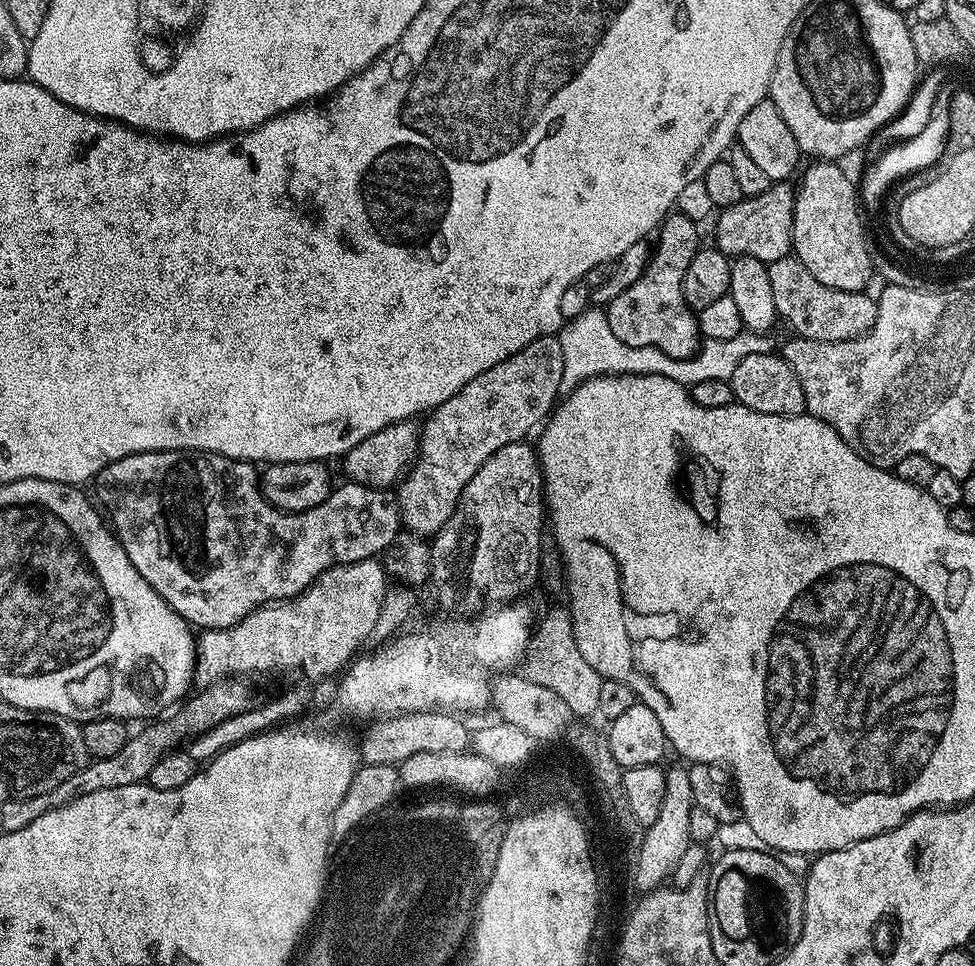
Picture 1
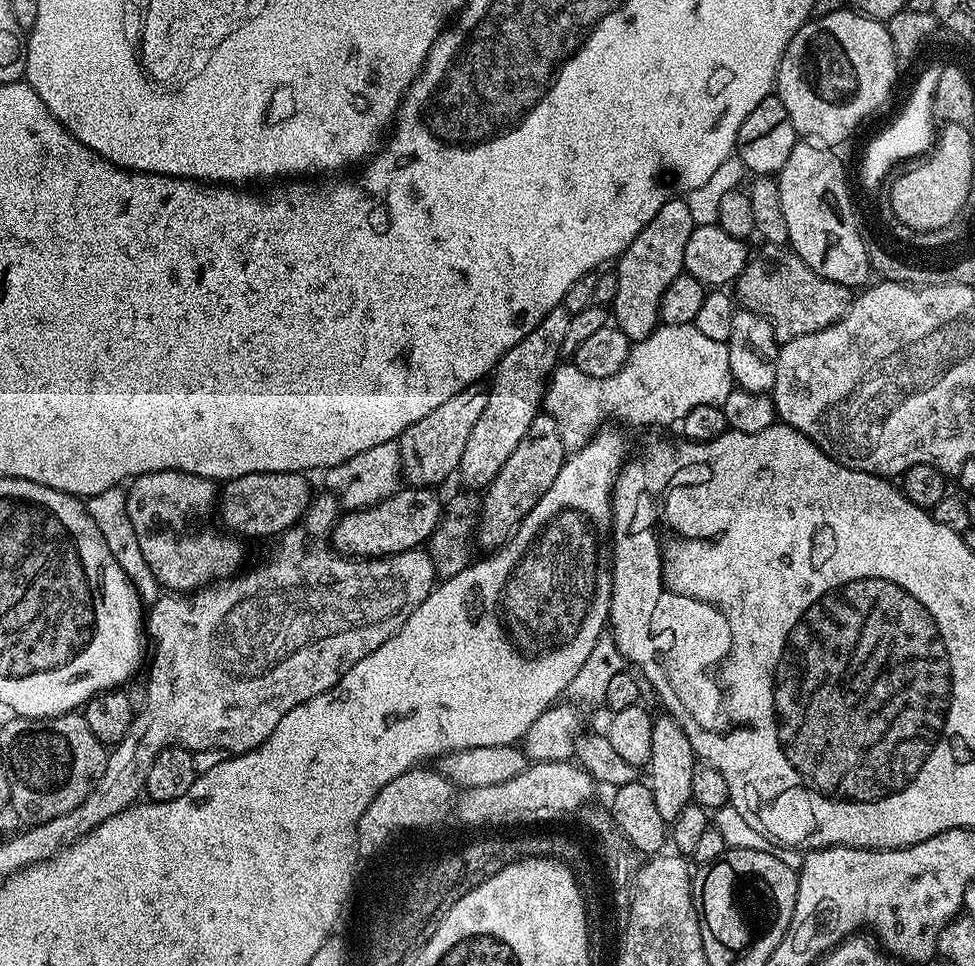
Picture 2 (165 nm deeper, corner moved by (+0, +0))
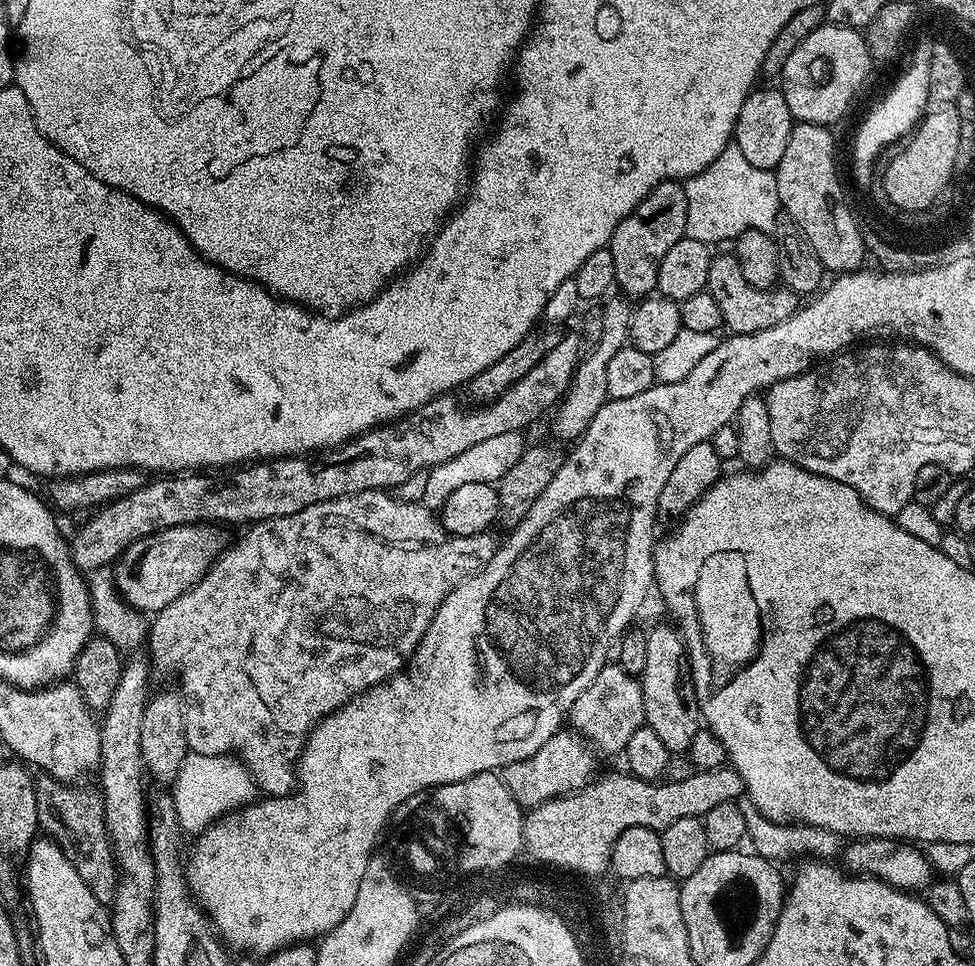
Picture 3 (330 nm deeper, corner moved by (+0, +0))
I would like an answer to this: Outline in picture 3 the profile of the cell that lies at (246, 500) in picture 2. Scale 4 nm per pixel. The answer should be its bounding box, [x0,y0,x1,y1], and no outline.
[114,523,230,614]

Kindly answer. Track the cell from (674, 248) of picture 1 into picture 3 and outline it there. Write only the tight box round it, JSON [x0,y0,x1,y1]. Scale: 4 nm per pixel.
[610,180,687,298]

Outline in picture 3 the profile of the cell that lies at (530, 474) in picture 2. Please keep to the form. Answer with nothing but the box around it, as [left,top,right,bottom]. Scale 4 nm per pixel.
[552,294,633,442]

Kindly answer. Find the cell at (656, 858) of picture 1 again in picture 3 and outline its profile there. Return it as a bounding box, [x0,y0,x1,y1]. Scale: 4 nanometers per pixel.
[638,627,702,754]

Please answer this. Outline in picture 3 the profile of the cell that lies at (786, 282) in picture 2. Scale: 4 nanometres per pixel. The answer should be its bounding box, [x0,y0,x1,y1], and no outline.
[707,255,798,333]

